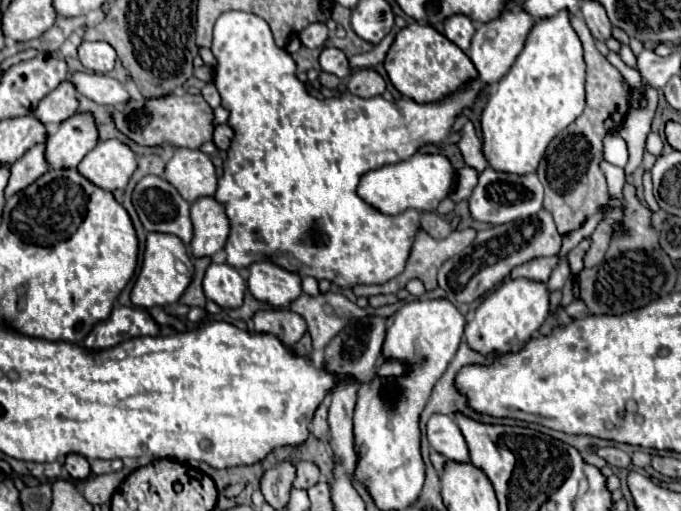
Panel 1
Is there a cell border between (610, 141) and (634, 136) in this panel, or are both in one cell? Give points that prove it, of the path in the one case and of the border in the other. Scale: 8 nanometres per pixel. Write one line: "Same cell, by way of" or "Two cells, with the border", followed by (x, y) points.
Two cells, with the border (617, 132), (621, 135), (621, 138), (625, 140), (627, 150), (629, 153), (629, 161), (627, 162), (627, 165), (624, 167)

